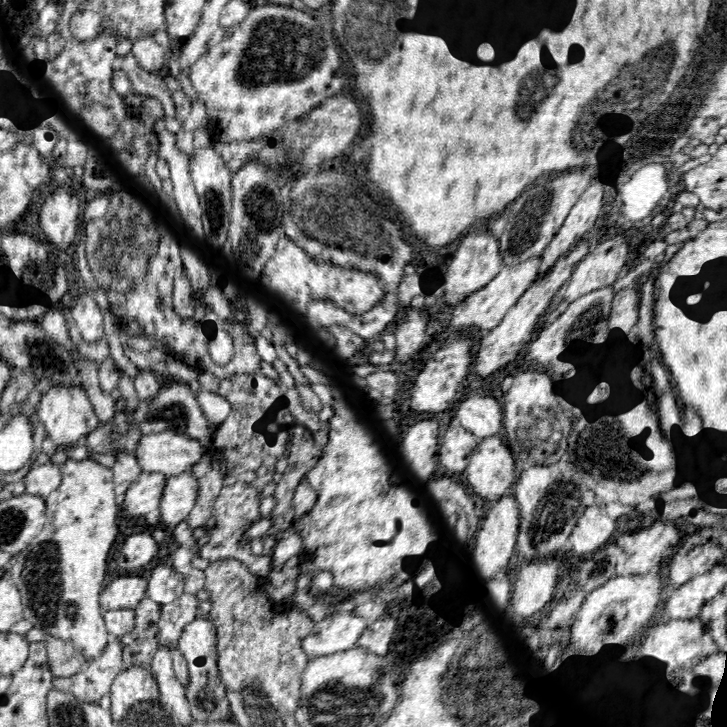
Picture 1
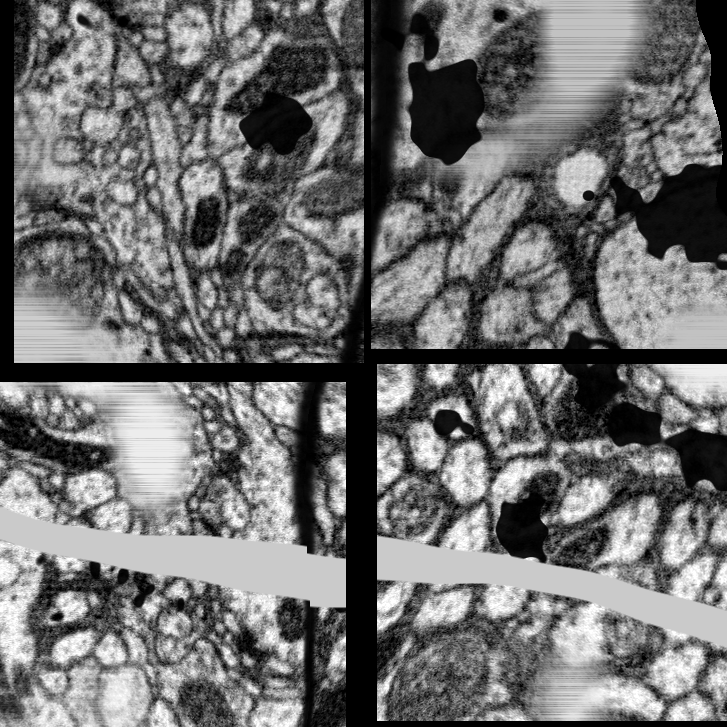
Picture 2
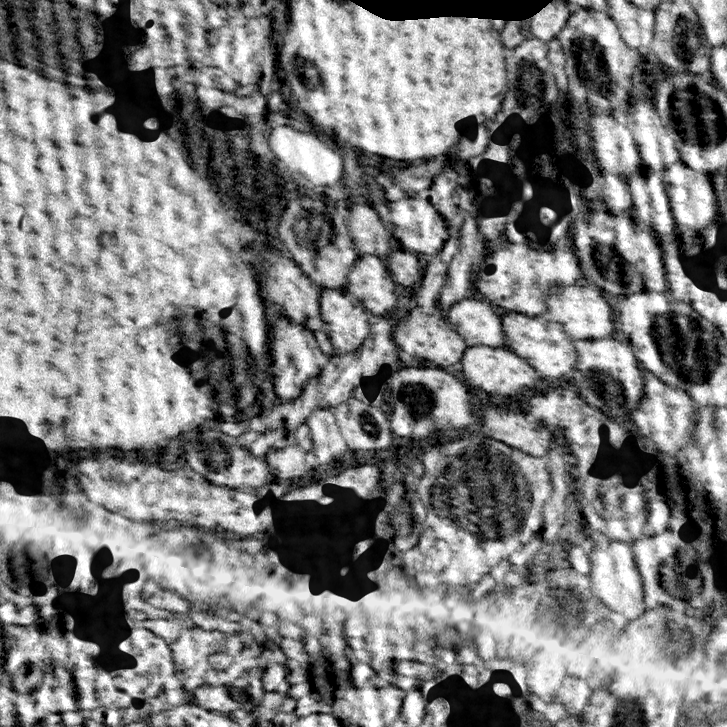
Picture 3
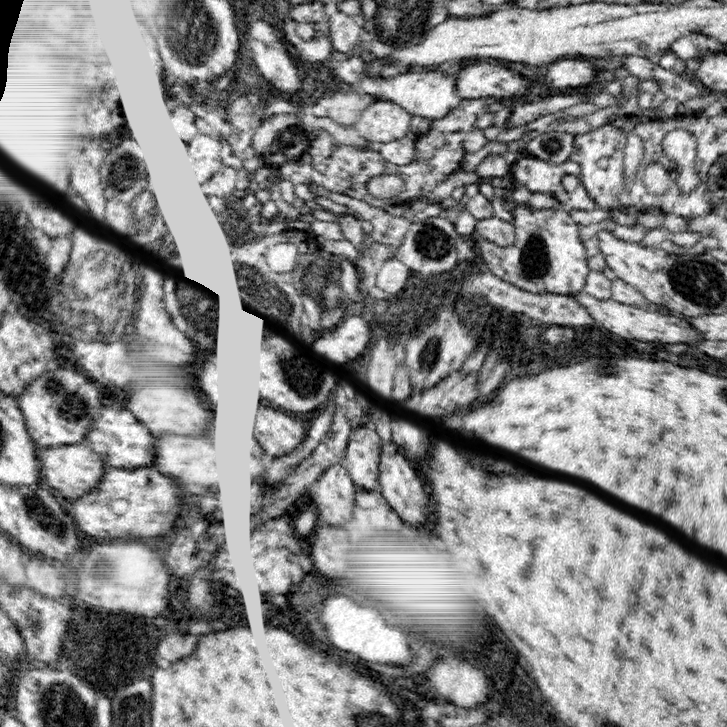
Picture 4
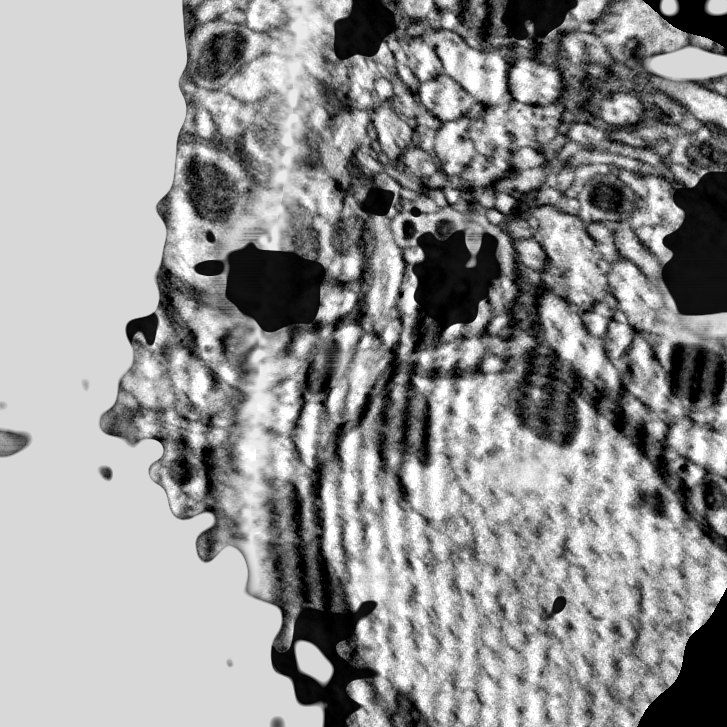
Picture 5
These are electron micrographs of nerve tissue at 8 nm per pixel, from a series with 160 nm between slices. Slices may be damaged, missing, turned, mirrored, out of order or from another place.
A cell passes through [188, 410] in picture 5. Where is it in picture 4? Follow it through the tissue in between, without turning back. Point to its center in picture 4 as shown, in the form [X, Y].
[278, 433]

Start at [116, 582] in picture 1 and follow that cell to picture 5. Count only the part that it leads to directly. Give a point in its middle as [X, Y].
[268, 72]

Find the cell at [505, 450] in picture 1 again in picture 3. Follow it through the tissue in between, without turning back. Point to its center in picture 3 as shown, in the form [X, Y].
[542, 341]

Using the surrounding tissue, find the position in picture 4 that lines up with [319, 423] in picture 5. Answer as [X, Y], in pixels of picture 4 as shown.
[389, 442]

